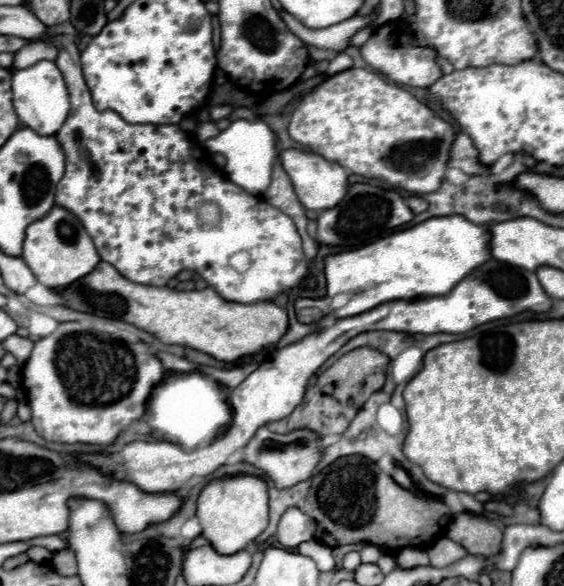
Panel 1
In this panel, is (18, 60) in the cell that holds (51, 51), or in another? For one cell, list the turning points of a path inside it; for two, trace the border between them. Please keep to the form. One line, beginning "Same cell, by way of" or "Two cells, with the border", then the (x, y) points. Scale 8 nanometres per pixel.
Same cell, by way of (34, 54)

